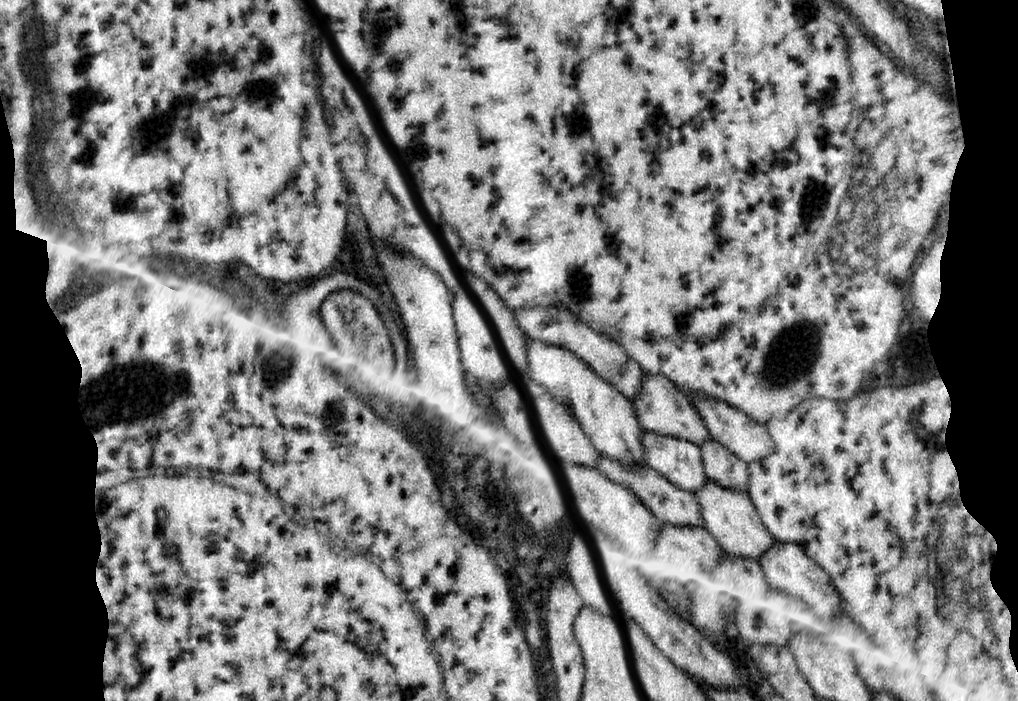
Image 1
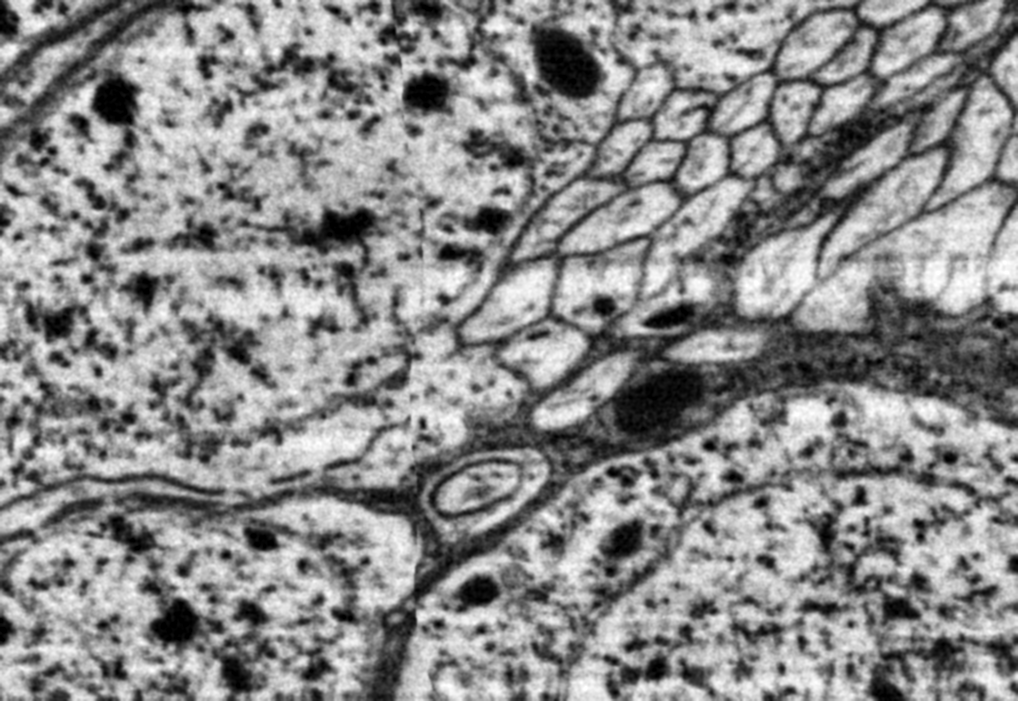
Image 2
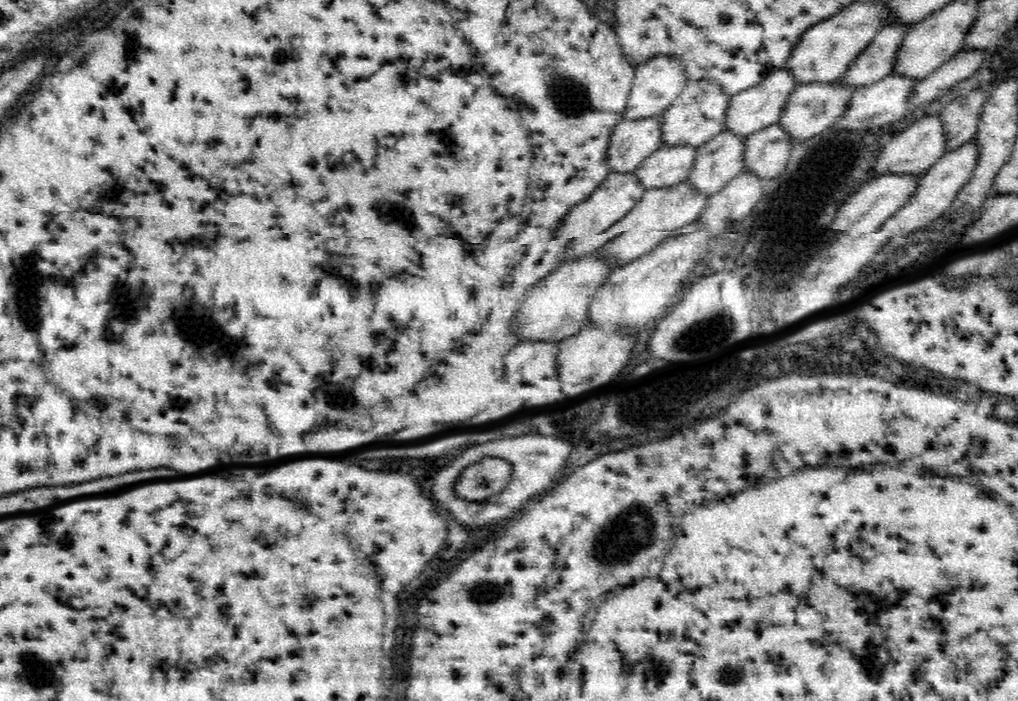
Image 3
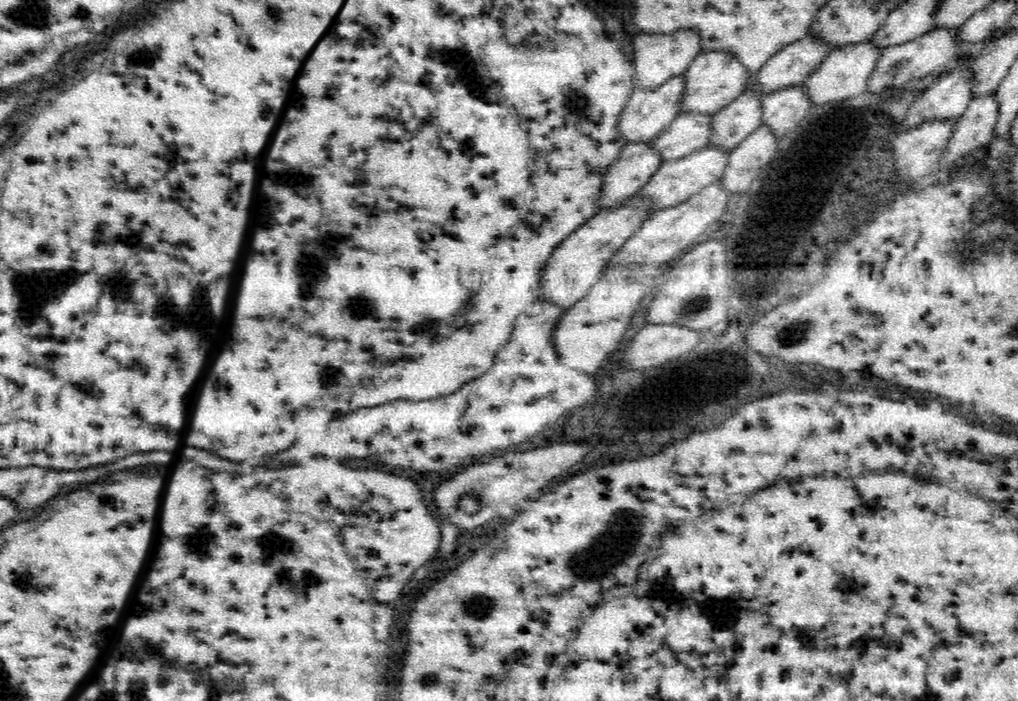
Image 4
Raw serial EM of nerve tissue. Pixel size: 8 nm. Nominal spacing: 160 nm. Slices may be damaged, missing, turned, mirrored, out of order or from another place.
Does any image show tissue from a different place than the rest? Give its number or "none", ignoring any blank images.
none

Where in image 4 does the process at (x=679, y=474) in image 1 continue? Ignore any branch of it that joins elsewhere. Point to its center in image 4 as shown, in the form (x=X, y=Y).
(x=690, y=133)

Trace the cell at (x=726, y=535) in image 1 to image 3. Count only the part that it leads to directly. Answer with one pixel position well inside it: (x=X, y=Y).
(x=750, y=111)

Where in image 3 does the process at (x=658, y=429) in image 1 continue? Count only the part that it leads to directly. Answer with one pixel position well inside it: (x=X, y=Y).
(x=633, y=141)

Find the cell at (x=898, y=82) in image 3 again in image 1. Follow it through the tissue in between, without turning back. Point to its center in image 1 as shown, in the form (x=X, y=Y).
(x=760, y=623)

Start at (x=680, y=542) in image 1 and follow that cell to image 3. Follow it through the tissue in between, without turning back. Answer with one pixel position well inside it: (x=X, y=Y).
(x=767, y=153)

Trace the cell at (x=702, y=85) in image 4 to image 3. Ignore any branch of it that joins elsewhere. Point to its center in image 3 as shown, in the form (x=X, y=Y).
(x=701, y=111)

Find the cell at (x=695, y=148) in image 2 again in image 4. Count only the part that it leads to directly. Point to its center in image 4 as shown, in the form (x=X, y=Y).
(x=732, y=126)

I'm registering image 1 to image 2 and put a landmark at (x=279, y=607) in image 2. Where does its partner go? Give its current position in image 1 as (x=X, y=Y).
(x=234, y=155)

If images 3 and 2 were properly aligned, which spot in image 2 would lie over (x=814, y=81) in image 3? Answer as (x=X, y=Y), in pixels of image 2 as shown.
(x=818, y=58)

